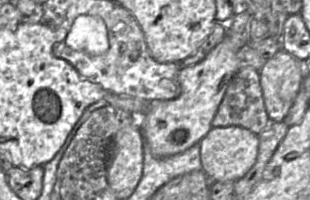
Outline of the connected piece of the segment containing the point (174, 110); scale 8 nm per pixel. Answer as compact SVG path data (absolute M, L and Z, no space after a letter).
M226 34L202 61L180 69L180 94L176 98L149 101L141 131L154 156L164 157L181 153L199 143L209 132L228 85L239 70L240 49L233 45L231 37Z

